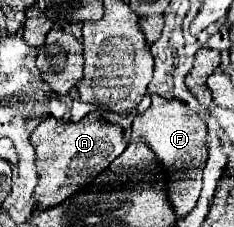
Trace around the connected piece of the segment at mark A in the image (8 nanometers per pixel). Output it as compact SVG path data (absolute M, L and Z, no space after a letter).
M88 113L78 123L64 123L54 117L46 117L30 135L30 143L36 149L36 171L42 185L34 191L36 209L56 207L84 185L92 183L124 149L126 139L120 127L102 123L98 113Z

